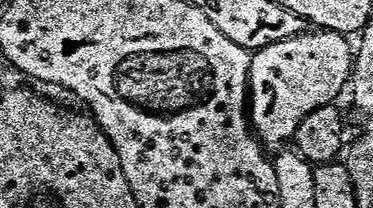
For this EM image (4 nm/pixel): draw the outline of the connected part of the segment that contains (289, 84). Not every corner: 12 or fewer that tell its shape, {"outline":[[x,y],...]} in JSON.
{"outline":[[305,30],[252,56],[250,124],[291,141],[352,77],[342,32]]}

